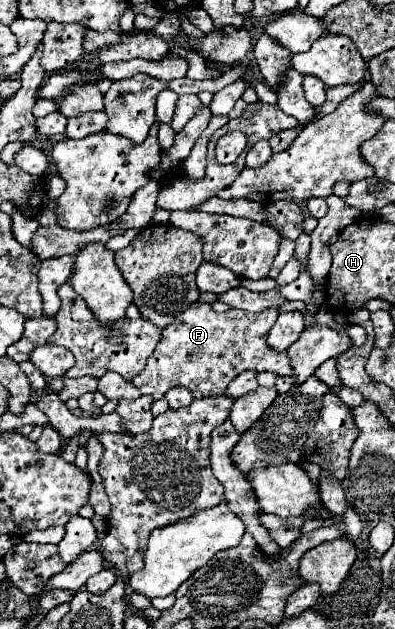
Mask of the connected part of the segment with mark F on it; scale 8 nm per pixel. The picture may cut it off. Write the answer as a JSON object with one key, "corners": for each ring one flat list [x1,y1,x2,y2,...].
{"corners":[[191,304,181,312,169,328,163,330,155,352,149,356,145,370,133,378,133,384,141,394,149,394,155,400,163,398,173,386,185,386,199,396,219,396,227,390,229,382,245,370,269,370,279,376,295,376,287,352,277,352,267,344,267,334,277,320,277,310,265,310,259,314,229,310,225,314,213,312,211,304]]}

